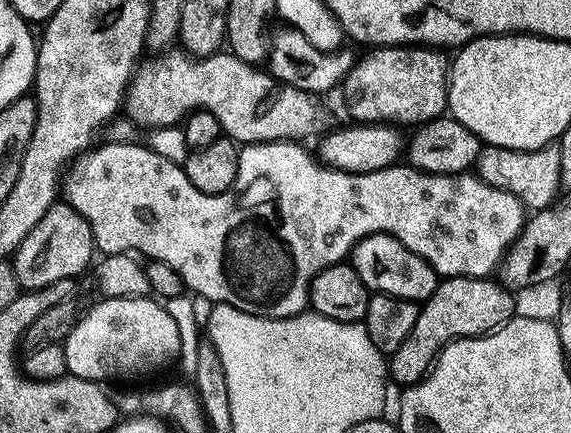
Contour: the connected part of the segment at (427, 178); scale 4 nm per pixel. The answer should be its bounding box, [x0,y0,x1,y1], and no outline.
[62,140,526,320]

